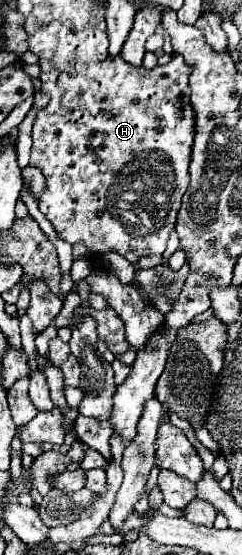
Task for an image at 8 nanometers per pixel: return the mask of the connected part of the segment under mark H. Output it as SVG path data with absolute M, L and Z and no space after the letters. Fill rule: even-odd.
M173 55L171 63L155 69L145 69L145 67L131 67L125 63L121 57L107 57L103 63L89 65L85 73L79 77L79 83L65 81L63 79L57 83L49 105L43 109L43 113L35 119L33 125L33 149L31 149L31 163L33 167L41 169L45 177L45 191L37 197L41 213L51 221L53 229L57 231L59 239L67 241L69 245L83 243L89 249L89 255L97 261L105 253L115 251L121 257L125 257L131 265L135 265L141 257L149 255L163 255L165 243L169 239L169 233L175 227L177 221L177 211L181 207L181 197L189 187L189 161L191 161L191 145L195 137L195 111L189 101L189 67L185 61L177 55Z

